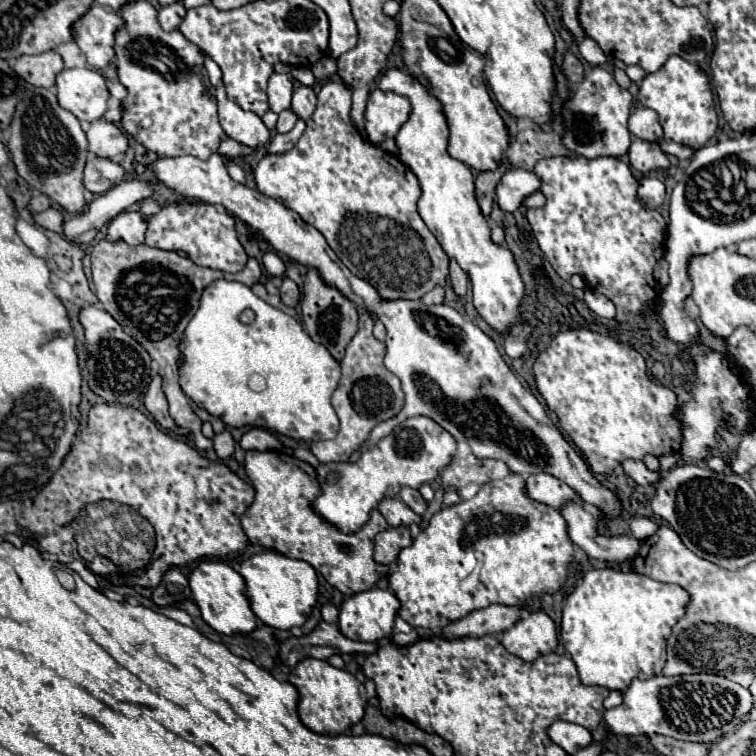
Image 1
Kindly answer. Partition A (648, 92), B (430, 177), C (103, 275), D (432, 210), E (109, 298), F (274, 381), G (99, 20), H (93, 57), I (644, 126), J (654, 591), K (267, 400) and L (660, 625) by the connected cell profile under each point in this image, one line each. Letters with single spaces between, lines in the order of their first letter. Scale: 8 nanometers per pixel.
A
B D
C E
F K
G H
I
J L

